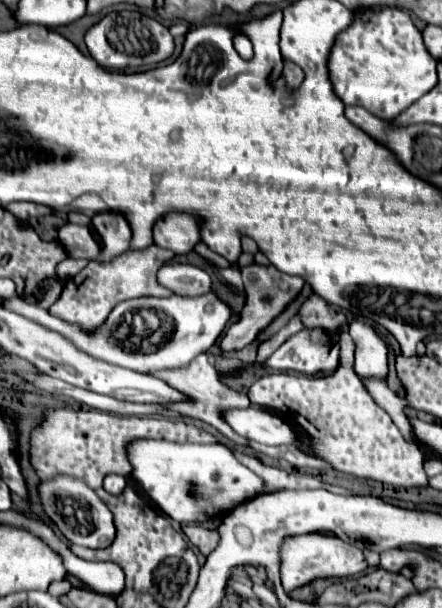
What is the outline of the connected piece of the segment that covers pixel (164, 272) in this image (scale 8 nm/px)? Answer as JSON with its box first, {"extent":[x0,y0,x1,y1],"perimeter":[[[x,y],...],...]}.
{"extent":[158,263,212,297],"perimeter":[[[168,263],[160,267],[158,283],[182,297],[198,297],[212,291],[210,275],[194,265]]]}

